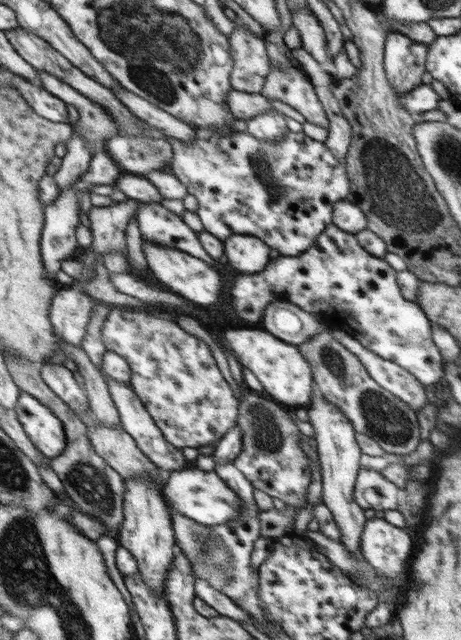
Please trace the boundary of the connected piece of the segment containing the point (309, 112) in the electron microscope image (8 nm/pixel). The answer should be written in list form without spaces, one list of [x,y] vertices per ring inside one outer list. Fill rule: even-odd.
[[[271,60],[272,72],[260,94],[294,107],[311,123],[329,128],[330,121],[316,95],[312,78],[300,65],[283,68]]]

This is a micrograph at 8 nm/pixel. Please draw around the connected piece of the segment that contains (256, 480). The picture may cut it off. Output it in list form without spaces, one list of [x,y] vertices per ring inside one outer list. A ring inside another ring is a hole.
[[[246,392],[241,401],[239,424],[243,426],[242,430],[244,430],[244,449],[235,461],[236,466],[246,474],[255,487],[268,492],[274,499],[280,498],[280,500],[293,507],[306,507],[306,504],[308,504],[308,490],[310,490],[310,484],[312,484],[312,460],[308,458],[308,454],[302,448],[300,428],[294,424],[284,405],[266,393],[264,393],[264,396],[258,396],[258,394],[248,394]]]

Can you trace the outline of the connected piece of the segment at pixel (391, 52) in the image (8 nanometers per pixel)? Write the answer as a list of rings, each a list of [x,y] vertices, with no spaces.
[[[388,33],[385,42],[385,70],[394,93],[402,101],[402,95],[421,86],[422,74],[426,72],[428,44],[416,42],[404,34]]]

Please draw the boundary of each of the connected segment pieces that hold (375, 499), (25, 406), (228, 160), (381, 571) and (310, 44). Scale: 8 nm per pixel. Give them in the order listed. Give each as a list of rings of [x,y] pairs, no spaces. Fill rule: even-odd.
[[[362,469],[357,475],[354,500],[363,510],[395,510],[398,502],[398,486],[374,470]]]
[[[23,391],[15,409],[28,436],[40,452],[44,452],[51,460],[64,453],[69,446],[66,425],[52,407],[46,406],[39,398]]]
[[[145,122],[145,125],[153,134],[154,138],[166,139],[173,142],[176,151],[176,159],[174,160],[175,175],[179,176],[179,179],[189,188],[189,191],[199,198],[201,207],[197,213],[202,217],[207,231],[224,242],[238,235],[251,235],[264,240],[264,242],[267,242],[282,255],[300,256],[302,253],[308,251],[309,248],[312,248],[314,241],[316,241],[326,228],[332,224],[334,204],[344,200],[350,192],[350,178],[348,178],[346,165],[342,164],[322,141],[315,141],[314,138],[310,138],[308,134],[303,132],[291,132],[289,136],[287,136],[285,140],[281,140],[281,142],[277,142],[277,140],[260,140],[254,135],[244,132],[233,132],[233,134],[228,135],[225,133],[216,133],[209,140],[195,138],[193,144],[187,144],[187,142],[183,142],[183,140],[180,140],[179,138],[174,138],[173,136],[158,130],[149,122]]]
[[[378,517],[365,522],[361,554],[380,578],[398,578],[409,563],[412,551],[412,536],[406,528],[392,526]]]
[[[309,8],[299,11],[292,11],[293,25],[300,30],[302,34],[304,48],[308,49],[319,62],[323,69],[331,75],[337,75],[337,68],[333,58],[327,53],[327,40],[323,27],[314,12]]]

